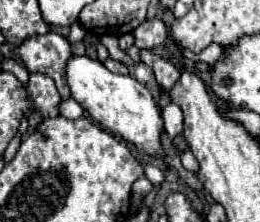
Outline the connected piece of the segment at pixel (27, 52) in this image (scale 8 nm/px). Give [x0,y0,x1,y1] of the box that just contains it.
[16,32,72,98]

